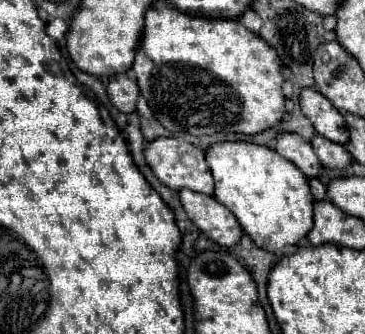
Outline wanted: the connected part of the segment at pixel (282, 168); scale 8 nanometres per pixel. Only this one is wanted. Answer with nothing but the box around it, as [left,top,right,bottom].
[206,141,314,253]

